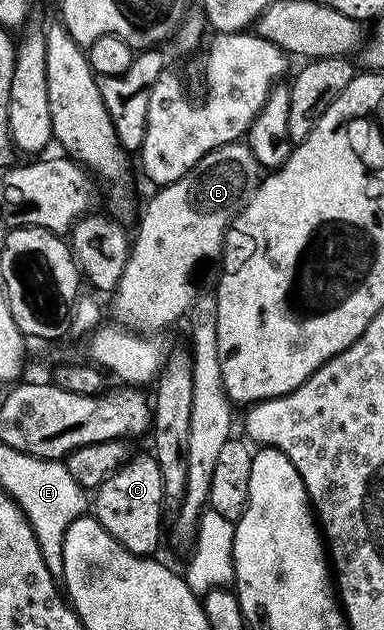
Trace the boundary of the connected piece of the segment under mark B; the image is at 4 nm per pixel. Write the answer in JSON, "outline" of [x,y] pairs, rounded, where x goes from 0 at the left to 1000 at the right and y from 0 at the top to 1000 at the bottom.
{"outline":[[[641,225],[578,229],[560,235],[523,257],[513,257],[487,278],[461,289],[427,292],[414,305],[372,330],[362,363],[346,368],[341,405],[299,462],[286,465],[284,495],[302,502],[313,516],[365,530],[404,530],[411,521],[435,521],[453,508],[490,500],[508,481],[513,459],[497,452],[497,437],[526,406],[573,405],[591,379],[591,365],[604,360],[615,343],[648,322],[680,290],[680,262]]]}

